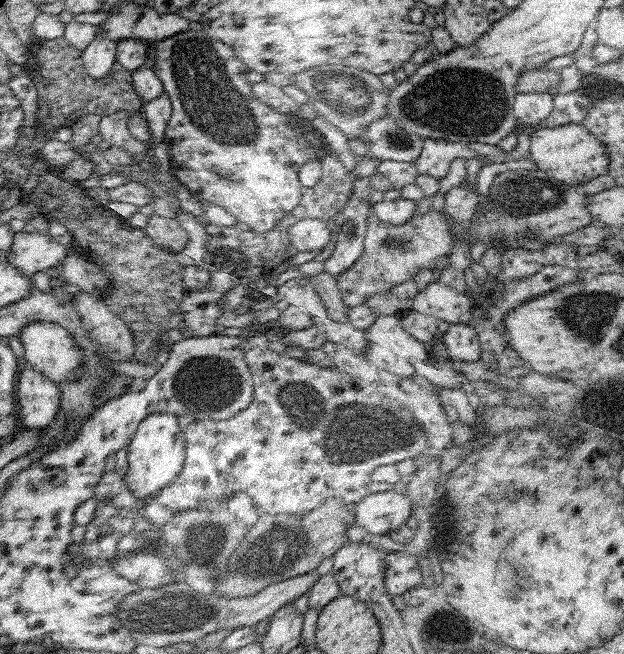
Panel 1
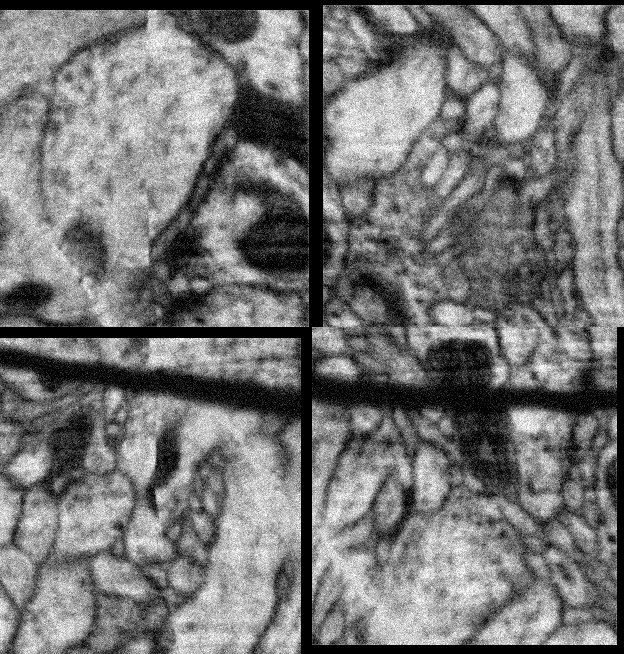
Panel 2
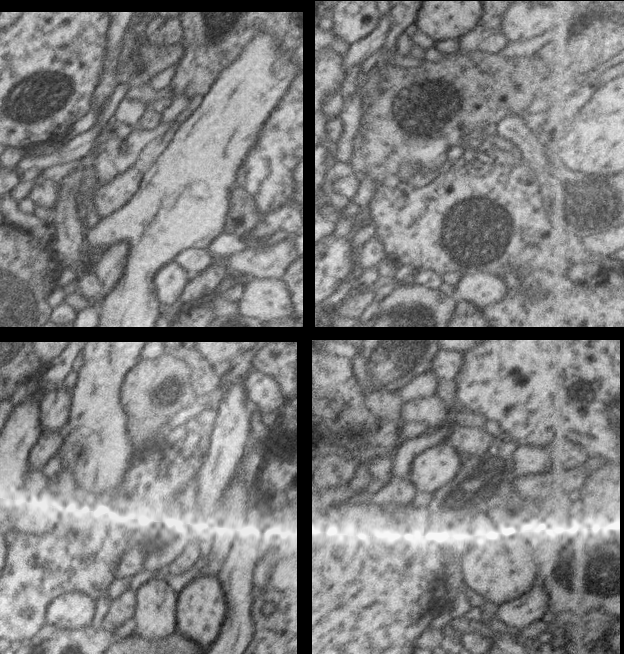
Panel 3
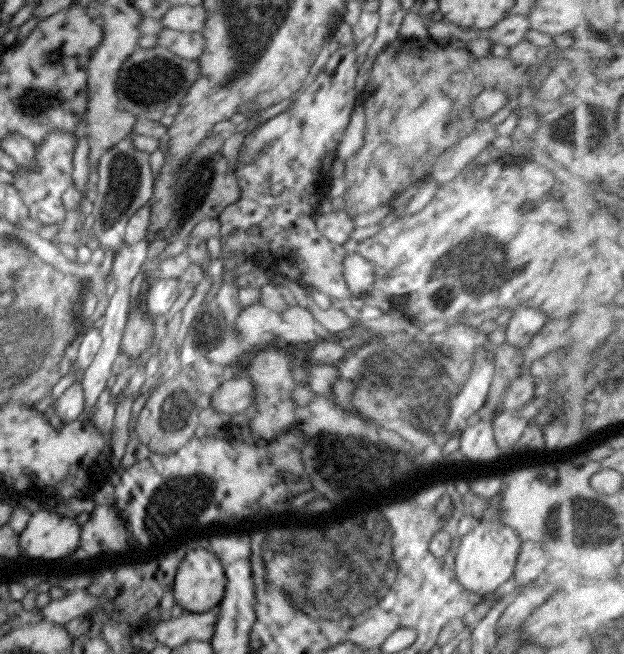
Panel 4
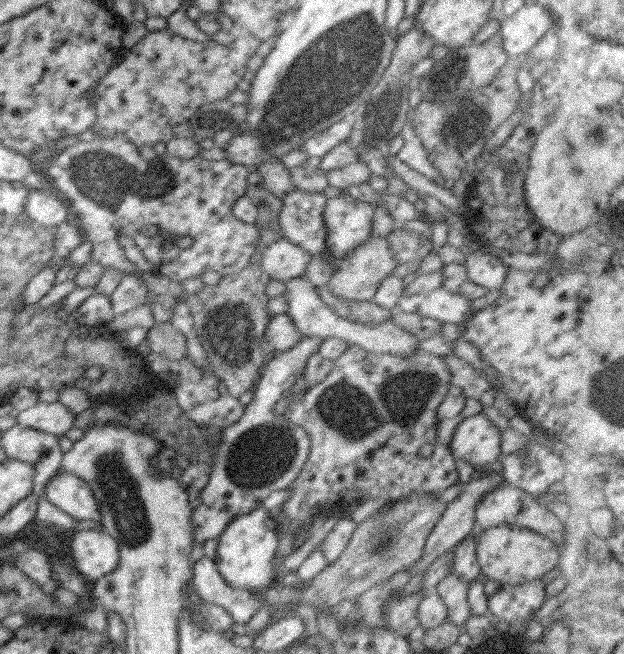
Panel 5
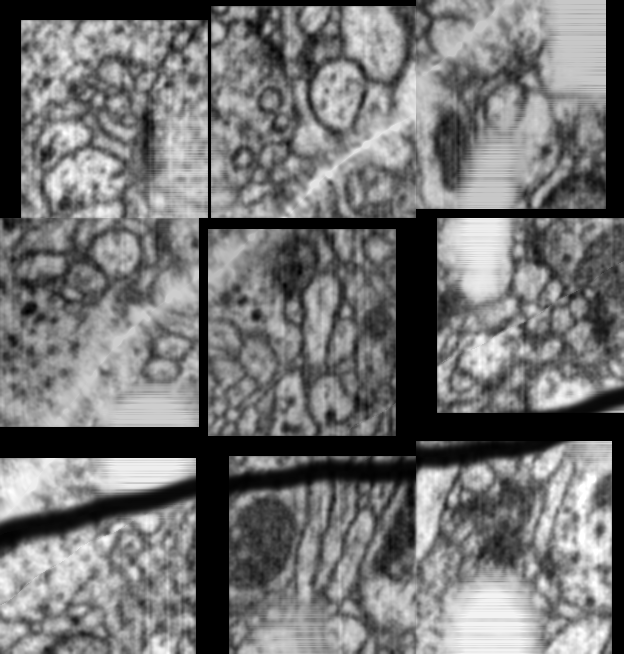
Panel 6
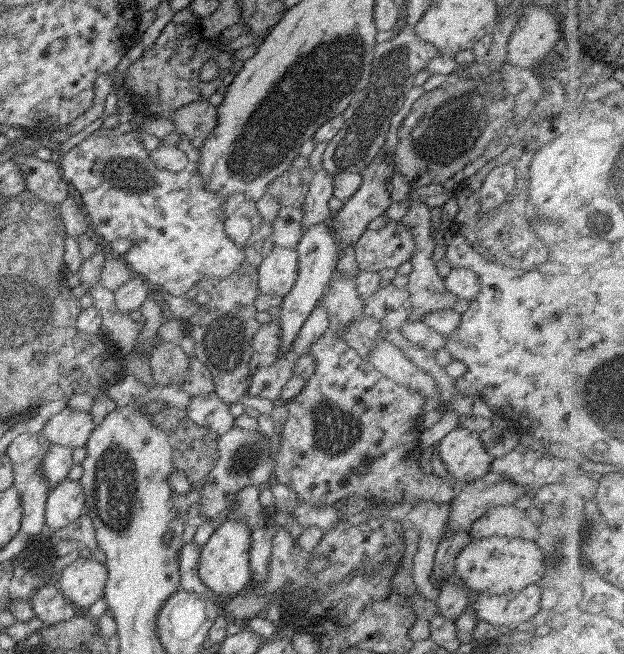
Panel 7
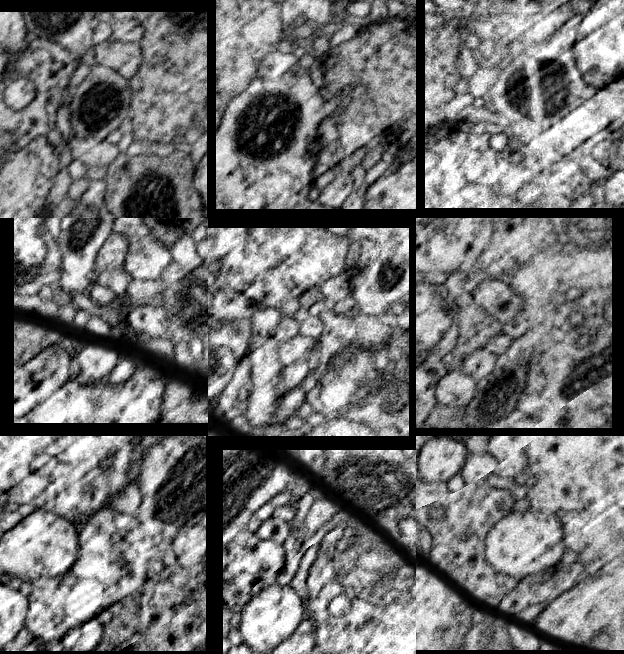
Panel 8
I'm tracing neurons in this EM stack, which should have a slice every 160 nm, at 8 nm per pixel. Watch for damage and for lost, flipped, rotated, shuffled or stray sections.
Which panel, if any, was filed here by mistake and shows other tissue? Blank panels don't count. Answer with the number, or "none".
2

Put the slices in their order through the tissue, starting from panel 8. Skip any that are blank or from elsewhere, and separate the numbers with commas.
8, 4, 3, 6, 7, 5, 1

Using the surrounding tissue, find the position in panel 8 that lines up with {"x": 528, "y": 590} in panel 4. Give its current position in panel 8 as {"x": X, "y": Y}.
{"x": 570, "y": 573}

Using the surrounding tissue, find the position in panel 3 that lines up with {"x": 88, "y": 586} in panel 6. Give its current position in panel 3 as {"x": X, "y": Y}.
{"x": 575, "y": 104}

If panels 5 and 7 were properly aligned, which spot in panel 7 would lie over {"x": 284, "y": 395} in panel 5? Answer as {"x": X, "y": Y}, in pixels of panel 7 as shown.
{"x": 268, "y": 400}

